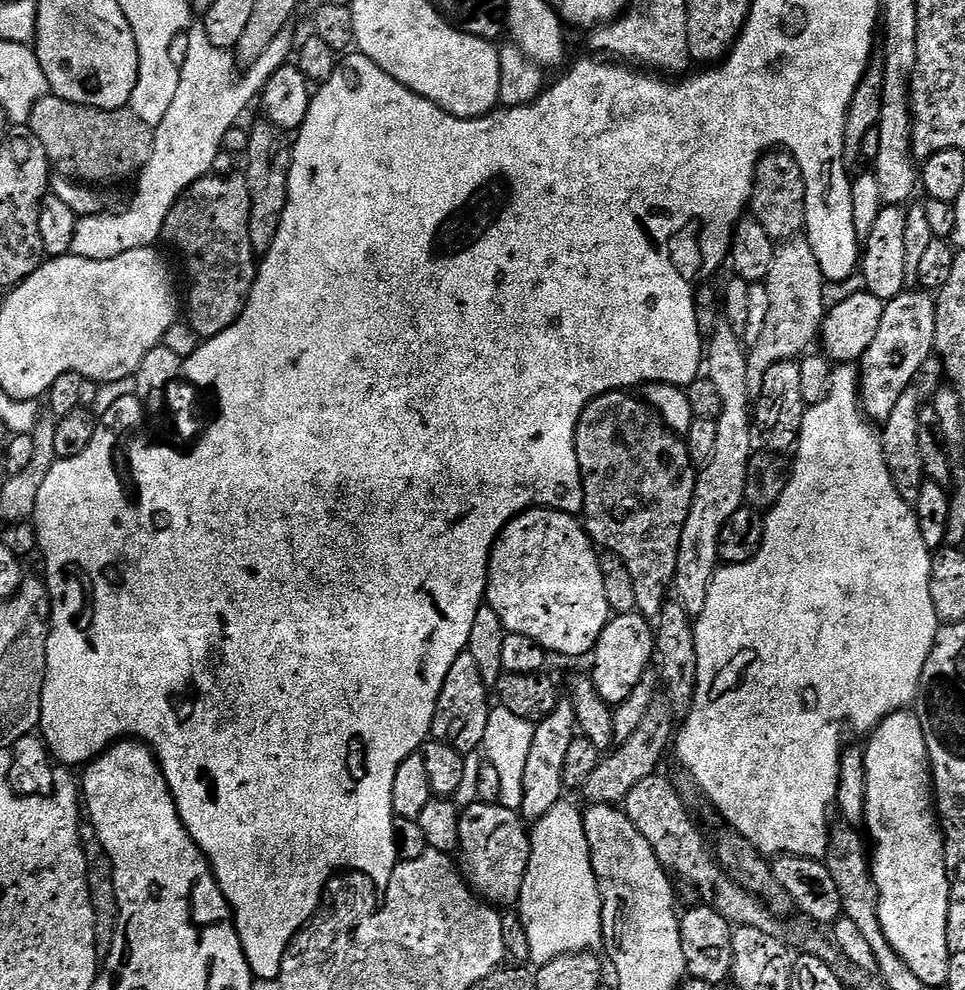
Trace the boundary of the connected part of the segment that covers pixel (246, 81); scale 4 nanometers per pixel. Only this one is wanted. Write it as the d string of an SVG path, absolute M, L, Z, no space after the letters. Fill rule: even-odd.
M203 26L189 28L186 35L190 47L186 62L180 67L178 90L170 110L166 110L166 118L155 125L154 154L150 154L150 162L138 173L132 201L121 212L105 210L97 216L79 217L72 235L71 255L105 260L118 258L118 254L130 250L153 247L155 240L164 235L164 223L176 199L191 184L213 171L214 158L223 149L226 132L237 127L236 119L247 110L248 103L263 93L268 79L289 63L288 55L291 57L294 52L291 31L285 30L270 42L270 50L258 62L247 65L240 76L235 55L229 49L214 46Z

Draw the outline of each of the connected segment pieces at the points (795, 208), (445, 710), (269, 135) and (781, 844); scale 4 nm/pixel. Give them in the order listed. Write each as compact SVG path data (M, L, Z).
M773 150L758 162L754 174L750 212L758 222L762 222L762 230L766 230L766 234L774 242L791 240L805 231L808 222L806 182L791 152Z
M468 651L454 658L454 666L450 666L450 674L446 674L446 682L442 682L440 697L436 703L436 713L432 719L431 739L442 742L446 746L454 746L454 750L465 754L479 749L486 738L486 722L490 711L490 689L482 682L482 673L474 658Z
M270 122L251 126L248 133L249 146L246 153L248 172L246 179L250 186L250 242L252 249L258 254L270 250L274 242L274 234L278 234L278 226L288 201L288 179L292 165L293 137L283 132Z
M842 364L831 369L829 378L828 392L822 398L820 404L813 404L805 411L804 421L800 427L800 438L794 449L796 455L796 464L791 465L788 485L782 494L782 498L772 508L767 509L764 516L764 541L758 550L758 554L750 562L745 564L725 564L717 567L716 573L712 575L712 581L706 594L706 606L700 616L695 617L694 627L696 630L696 649L698 650L698 682L696 683L696 693L692 708L688 715L683 717L681 726L678 728L678 735L674 740L674 756L680 759L680 764L689 772L691 783L695 784L697 789L709 800L714 807L720 811L720 816L724 819L723 823L729 828L733 828L742 838L746 838L750 843L761 852L763 856L775 858L777 856L805 856L811 860L823 860L828 849L828 833L830 831L830 819L828 820L828 811L833 811L836 803L836 791L838 790L838 770L840 769L840 753L845 747L844 732L864 732L870 734L880 725L890 714L907 709L915 701L916 693L920 691L920 679L922 670L926 666L926 658L936 641L938 631L938 621L934 602L930 598L930 570L932 569L933 553L922 542L922 533L918 531L918 518L916 517L915 507L909 501L898 494L898 490L892 481L890 470L886 466L884 451L880 445L881 433L870 423L864 410L860 406L860 377L857 369L850 364Z

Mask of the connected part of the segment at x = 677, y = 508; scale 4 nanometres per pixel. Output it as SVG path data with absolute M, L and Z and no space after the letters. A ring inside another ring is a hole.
M624 390L602 394L590 401L578 418L576 453L578 454L578 466L580 467L580 484L584 487L582 523L597 549L618 554L618 558L622 558L622 562L626 562L626 570L630 570L630 578L634 582L636 611L642 616L655 618L660 615L660 611L664 608L665 604L669 603L670 593L673 591L676 583L676 567L678 566L678 554L680 553L680 543L682 542L682 530L686 526L686 518L690 514L690 506L692 505L694 490L696 489L698 468L690 458L687 443L677 433L670 431L664 425L664 419L655 410L648 407L643 399L635 400L632 396L635 395L629 394Z

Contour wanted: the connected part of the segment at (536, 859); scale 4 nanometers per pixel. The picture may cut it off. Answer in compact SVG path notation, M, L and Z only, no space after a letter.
M559 800L554 810L546 814L546 818L535 821L530 832L532 853L530 866L526 870L526 882L522 882L518 911L521 922L526 926L526 938L530 938L531 963L536 966L550 962L567 952L599 949L604 942L602 898L590 858L590 846L586 842L584 817L581 809L576 809L570 800Z

